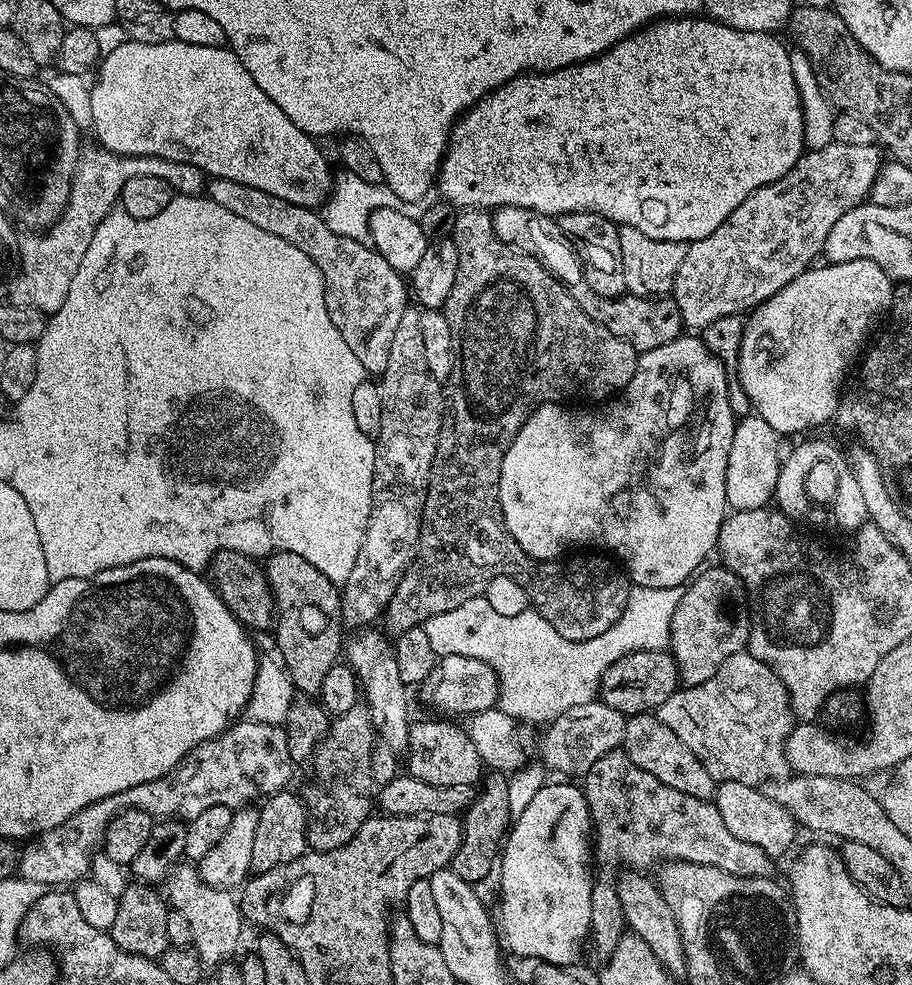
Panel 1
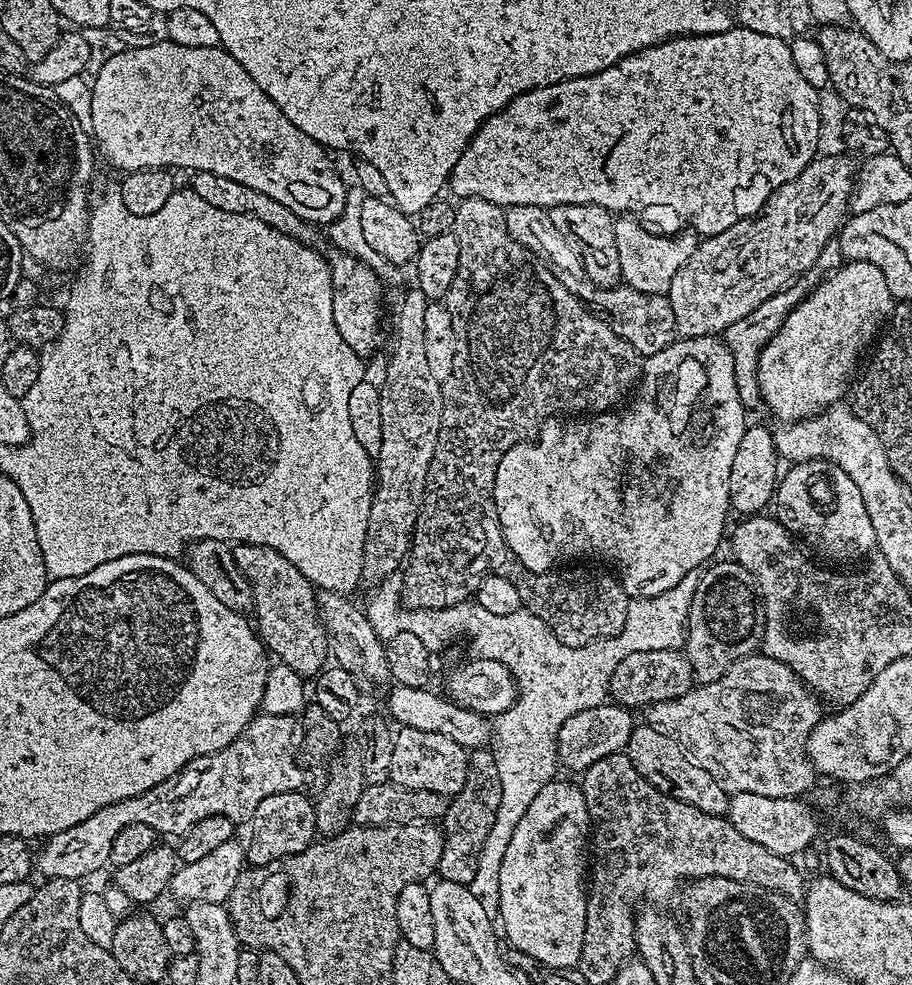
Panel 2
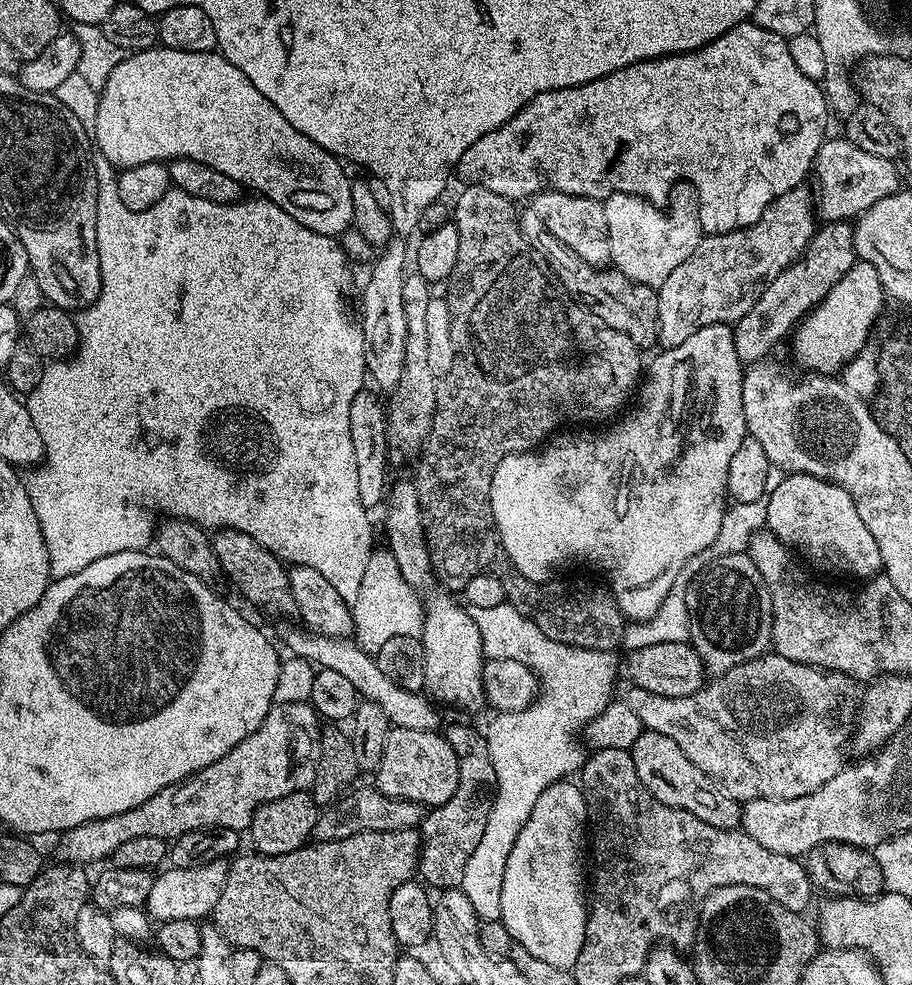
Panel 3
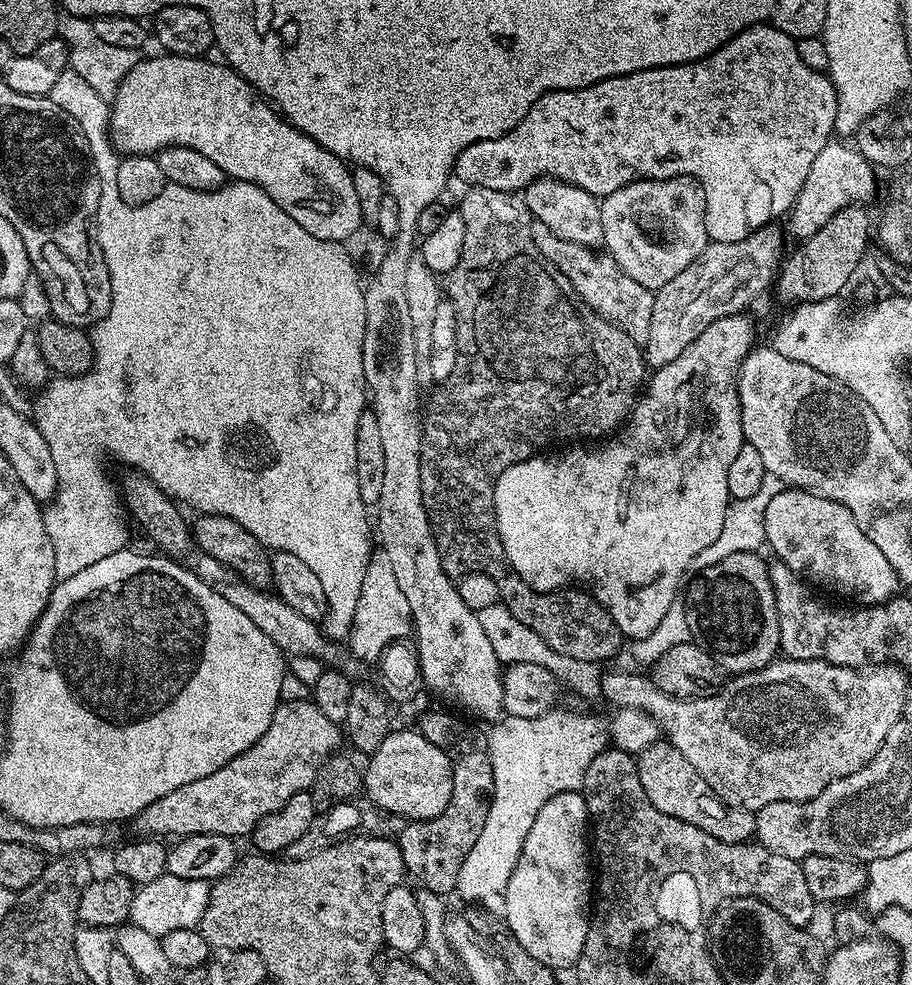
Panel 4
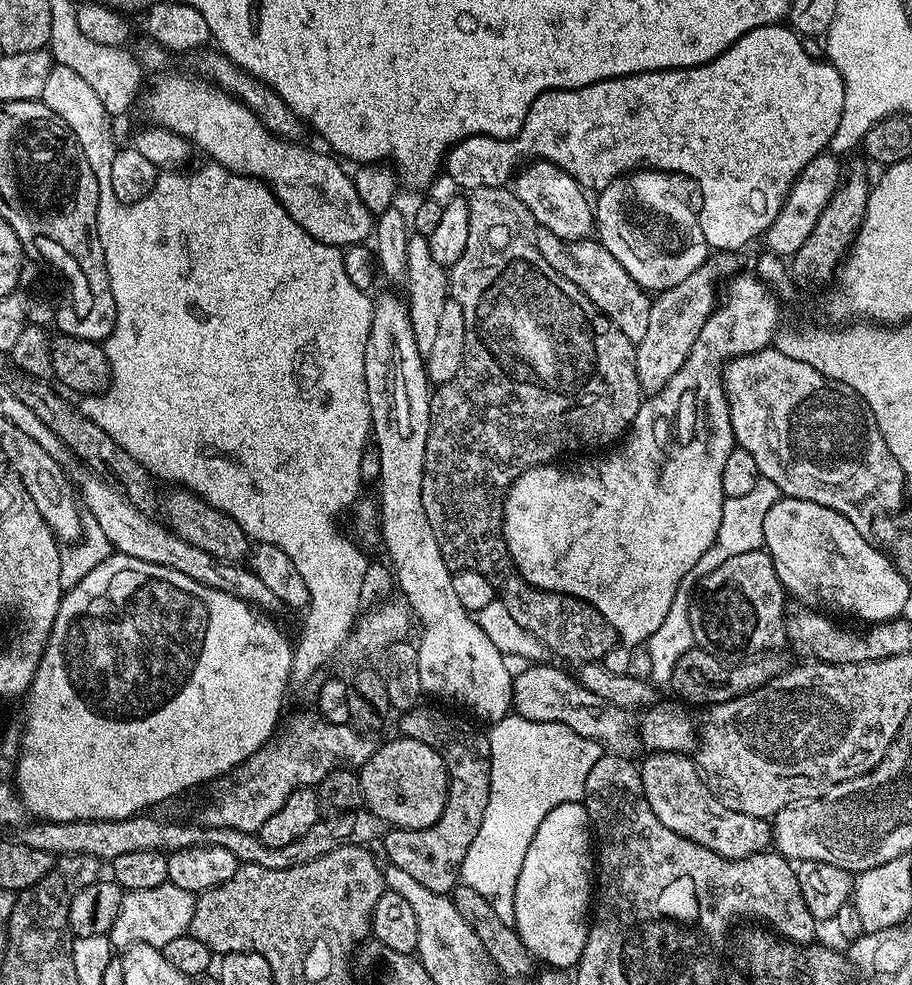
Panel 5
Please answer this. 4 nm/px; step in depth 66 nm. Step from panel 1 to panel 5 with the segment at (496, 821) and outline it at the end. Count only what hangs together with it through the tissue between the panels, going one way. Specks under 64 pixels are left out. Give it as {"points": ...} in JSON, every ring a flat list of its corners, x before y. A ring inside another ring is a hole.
{"points":[[423,706,399,713,399,735,426,742,426,746,443,758,448,767,448,801,442,810,442,818,438,818,434,826,422,830,389,827,382,837,388,864,411,874,421,886,426,886,426,890,445,894,451,893,460,880,462,858,466,858,466,850,470,850,474,838,478,838,482,817,486,814,486,802,492,800,492,761,488,759,488,737,475,728,475,723,460,716,451,716,440,708]]}

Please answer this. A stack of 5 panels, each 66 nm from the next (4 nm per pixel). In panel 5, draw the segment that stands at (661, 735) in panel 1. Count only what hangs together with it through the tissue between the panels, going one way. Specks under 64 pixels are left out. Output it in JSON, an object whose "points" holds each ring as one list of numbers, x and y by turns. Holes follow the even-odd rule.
{"points":[[652,752,639,765,642,790,650,810,658,814,658,822,694,844,701,844,727,860,741,860,769,847,772,829,768,820,731,812,712,795,701,771,687,755,679,752]]}

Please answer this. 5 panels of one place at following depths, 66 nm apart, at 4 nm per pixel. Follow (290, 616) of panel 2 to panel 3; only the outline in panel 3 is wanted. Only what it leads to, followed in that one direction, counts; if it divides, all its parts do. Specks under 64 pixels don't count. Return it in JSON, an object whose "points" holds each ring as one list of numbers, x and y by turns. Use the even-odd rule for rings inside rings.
{"points":[[229,528,219,529,211,537,211,542,223,575,232,579,233,586,254,607,265,608,268,612,280,612,284,607,292,604,292,591,288,589,285,561,273,549,265,548,263,544,254,542,250,534,242,534,238,530]]}

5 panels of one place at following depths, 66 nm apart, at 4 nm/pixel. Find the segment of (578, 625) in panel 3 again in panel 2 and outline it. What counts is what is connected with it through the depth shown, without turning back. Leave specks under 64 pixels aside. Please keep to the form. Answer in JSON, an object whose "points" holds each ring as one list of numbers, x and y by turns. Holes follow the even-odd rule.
{"points":[[477,196,461,199,459,203,456,213,452,216,452,224,450,224,451,231,455,232,458,238,458,274,454,274,454,282,450,282,450,290,445,294,442,301,450,310,450,319,454,322,454,338,456,339,454,374,442,384,444,413,442,414,434,458,430,462,428,486,424,489,424,502,420,505,420,516,416,520,416,529,412,531,410,555,407,557,406,567,403,569,403,572,405,571,404,581,399,581,398,584,400,599,403,607,408,610,413,608,449,608,455,604,471,601,476,595,481,580,486,576,510,578,510,582,514,582,514,586,518,590,521,605,527,611,533,612,566,646,581,648,596,640,604,640,607,636,616,636,622,630,622,626,626,626,626,614,630,603,626,590,611,571,608,573,599,572,596,568,576,568,578,566,564,566,559,570,550,572,526,570,526,566,522,566,522,562,518,562,518,558,510,551,507,542,504,541,498,510,496,509,496,499,494,498,494,478,498,470,498,462,502,462,502,454,506,454,506,450,510,450,518,442,516,431,519,430,520,424,539,426,545,420,559,417,561,414,595,414,615,409,635,389,642,371,642,360,641,357,637,356,634,346,630,346,630,342,618,338,614,334,614,330,610,330,610,326,606,326,606,322,599,320,577,296,570,294,570,290,566,290,566,286,562,286,562,282,558,282,552,269,544,263,541,257,530,250,526,250,526,246,522,246,517,240,510,238,510,234,506,231,504,208,501,205,486,202]]}

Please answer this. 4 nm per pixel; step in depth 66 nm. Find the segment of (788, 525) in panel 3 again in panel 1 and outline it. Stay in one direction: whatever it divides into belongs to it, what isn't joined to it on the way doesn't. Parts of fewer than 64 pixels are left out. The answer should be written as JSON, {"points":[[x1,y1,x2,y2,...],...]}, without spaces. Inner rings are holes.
{"points":[[822,440,793,447,790,458,781,463,774,504,794,522,805,520,816,528,837,528,847,534,855,533,868,520,866,498,862,498,862,486,858,486,849,457]]}

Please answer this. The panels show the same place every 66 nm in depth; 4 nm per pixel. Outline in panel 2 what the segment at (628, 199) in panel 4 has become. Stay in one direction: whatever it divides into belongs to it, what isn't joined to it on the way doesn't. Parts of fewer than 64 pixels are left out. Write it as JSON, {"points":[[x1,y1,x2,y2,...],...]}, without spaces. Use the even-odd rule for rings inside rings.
{"points":[[621,215,613,219,612,225,614,226,614,242,618,245,620,279,628,287,643,292,667,293,674,274,682,270,690,254,694,254,698,243,696,233,691,230,685,230,675,236,650,234,631,216]]}

